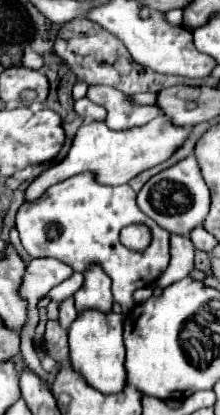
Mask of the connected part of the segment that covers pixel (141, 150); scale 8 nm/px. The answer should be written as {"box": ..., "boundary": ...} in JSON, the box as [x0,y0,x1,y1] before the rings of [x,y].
{"box":[24,117,188,201],"boundary":[[[156,117],[152,119],[148,125],[142,127],[134,127],[134,129],[126,129],[122,133],[116,133],[112,129],[106,127],[106,123],[84,123],[76,137],[74,143],[68,151],[68,155],[56,163],[50,165],[48,169],[44,169],[26,189],[24,199],[26,201],[36,201],[52,183],[64,181],[66,177],[78,175],[78,173],[94,173],[94,179],[100,185],[126,185],[132,177],[136,177],[138,173],[166,161],[188,137],[188,129],[184,127],[176,127],[168,121],[168,117]]]}

